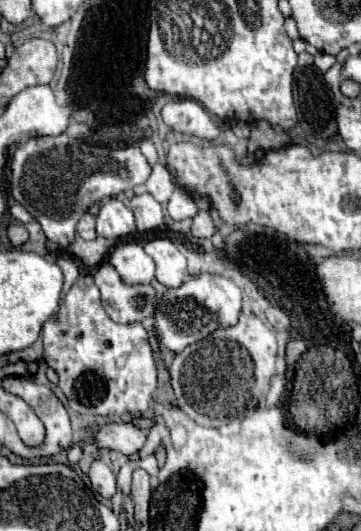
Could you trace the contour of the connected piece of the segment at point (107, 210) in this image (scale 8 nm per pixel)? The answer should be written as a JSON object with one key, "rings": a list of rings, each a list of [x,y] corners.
{"rings":[[[118,198],[108,200],[100,208],[100,212],[96,216],[96,232],[100,236],[110,238],[110,240],[116,240],[116,238],[122,238],[122,236],[132,234],[134,230],[136,230],[134,214]]]}

